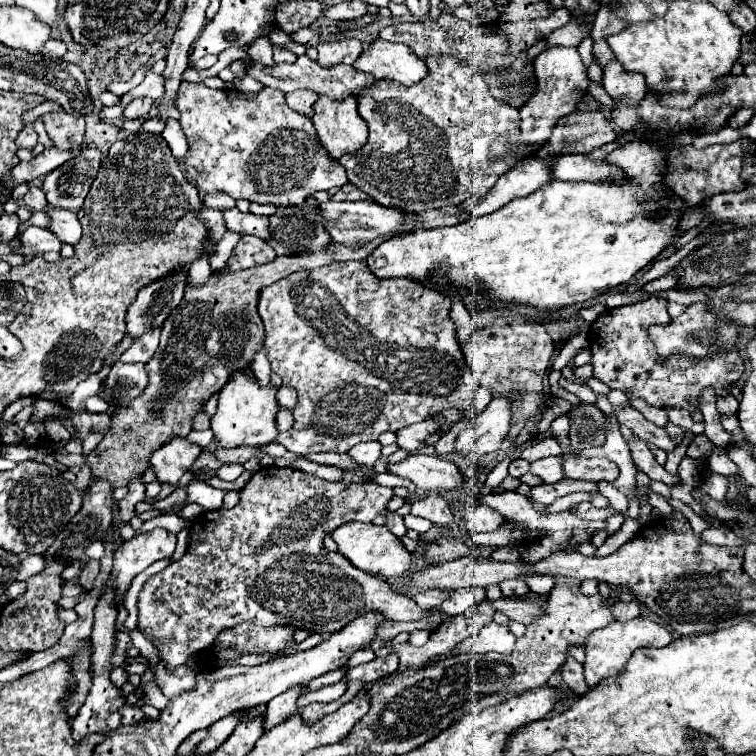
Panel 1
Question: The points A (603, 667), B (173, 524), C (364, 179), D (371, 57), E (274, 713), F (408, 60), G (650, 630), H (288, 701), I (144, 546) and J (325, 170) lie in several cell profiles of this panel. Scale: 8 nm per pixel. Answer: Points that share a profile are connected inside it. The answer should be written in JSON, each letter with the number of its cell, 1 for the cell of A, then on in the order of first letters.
{"A":1,"B":2,"C":3,"D":4,"E":5,"F":4,"G":1,"H":5,"I":6,"J":7}

